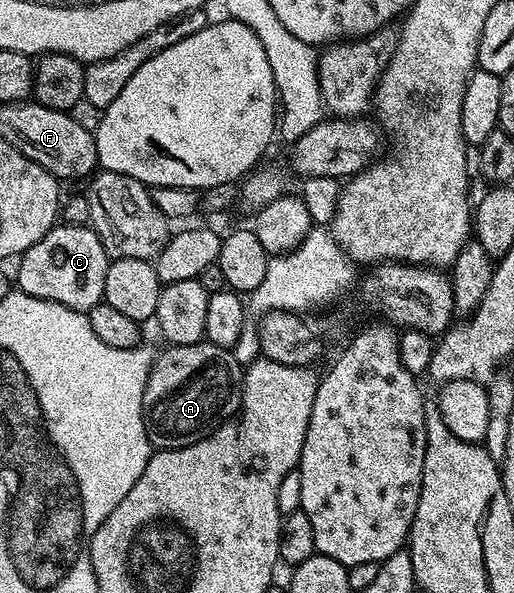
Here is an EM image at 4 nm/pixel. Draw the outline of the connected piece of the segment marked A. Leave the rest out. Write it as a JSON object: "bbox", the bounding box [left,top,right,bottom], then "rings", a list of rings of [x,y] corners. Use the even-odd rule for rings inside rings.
{"bbox":[142,345,244,451],"rings":[[[168,345],[165,348],[165,353],[155,358],[152,362],[152,370],[146,379],[146,391],[142,395],[142,428],[148,433],[148,444],[152,446],[153,450],[159,451],[162,449],[181,449],[187,445],[198,443],[203,437],[209,437],[219,425],[229,421],[230,418],[236,415],[240,409],[240,400],[242,399],[242,391],[244,390],[244,369],[237,359],[235,352],[231,349],[223,349],[217,345],[205,348],[205,353],[196,353],[200,351],[193,351],[187,345]]]}

